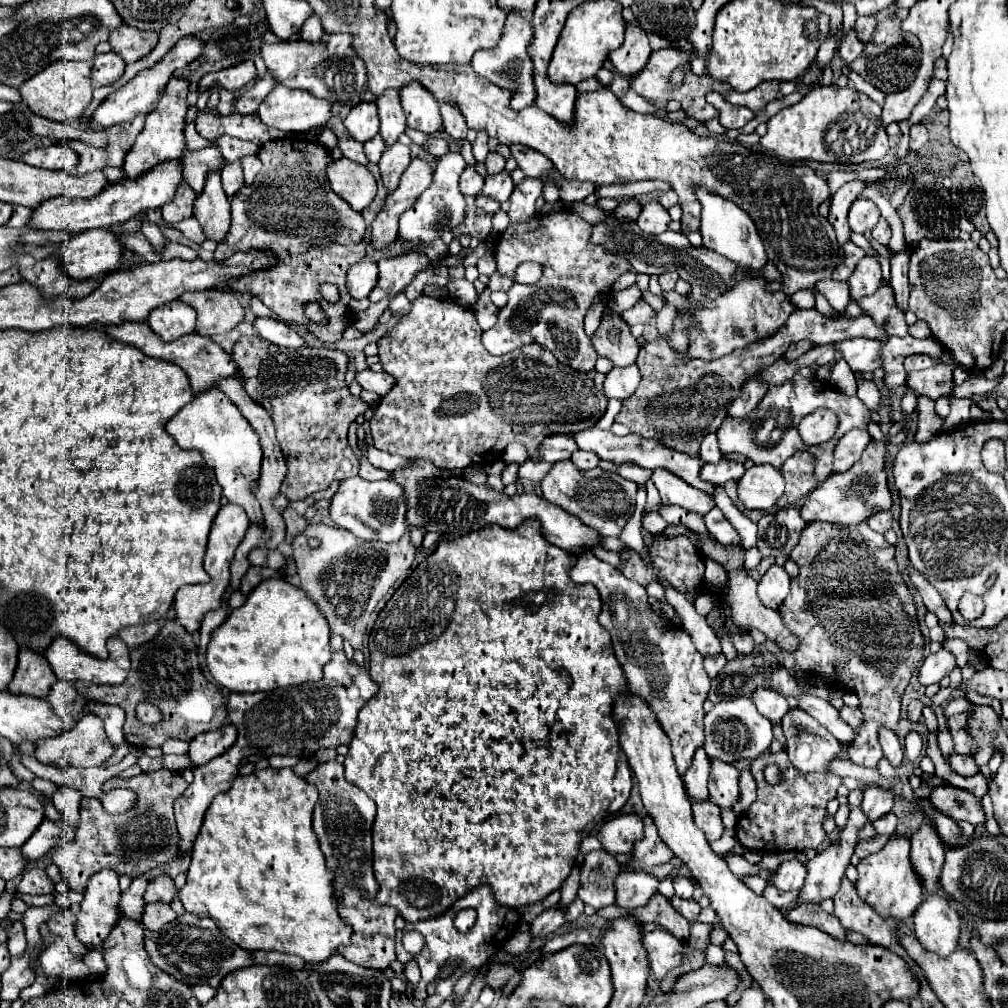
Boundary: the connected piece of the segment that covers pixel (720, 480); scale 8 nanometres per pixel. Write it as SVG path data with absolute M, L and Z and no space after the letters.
M720 460L718 464L704 464L700 470L702 480L712 482L712 484L726 484L728 480L738 480L744 474L744 464L734 462L734 460Z

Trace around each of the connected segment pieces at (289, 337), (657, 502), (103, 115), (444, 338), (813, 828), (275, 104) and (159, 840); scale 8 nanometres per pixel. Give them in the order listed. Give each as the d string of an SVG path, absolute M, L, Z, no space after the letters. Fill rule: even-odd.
M258 318L256 320L256 330L262 338L270 340L272 344L278 346L286 346L286 348L304 348L306 340L290 326L286 326L284 322L272 320L272 318Z
M648 482L646 492L648 492L648 500L646 500L646 504L644 504L644 514L648 514L648 512L658 512L660 506L662 506L662 500L660 500L660 496L658 496L658 490Z
M186 36L186 40L178 40L178 44L162 58L158 60L158 64L154 64L152 68L146 68L142 72L138 72L128 84L124 84L122 88L118 88L116 92L112 92L92 114L90 122L88 122L88 128L90 132L100 132L100 130L106 130L110 126L116 126L116 124L122 124L122 122L128 122L140 114L150 114L160 96L162 96L162 88L166 86L166 82L170 80L170 76L174 74L174 70L178 68L186 68L190 64L190 60L194 60L194 56L198 56L198 48L202 48L202 42L196 40L194 36Z
M420 294L414 302L412 302L412 308L406 316L400 318L398 324L394 324L380 340L378 340L378 356L380 356L380 364L384 366L386 372L390 372L396 380L394 388L380 398L378 406L376 406L376 412L374 412L374 418L370 420L370 430L372 430L372 438L374 438L374 446L378 450L386 450L390 454L398 454L398 456L404 456L404 458L426 458L426 460L432 460L436 466L440 468L448 468L448 470L464 470L466 466L472 466L472 464L488 464L492 460L496 460L502 450L510 444L510 442L522 442L526 448L528 448L528 456L530 460L534 462L540 462L538 460L538 444L542 442L542 438L546 438L548 434L576 434L580 430L586 430L590 426L594 426L602 414L606 412L608 408L608 398L604 396L604 392L600 388L596 388L594 380L588 378L588 374L582 374L566 364L560 364L554 354L550 350L544 350L544 348L538 348L538 344L530 344L526 348L520 348L518 352L510 352L506 356L492 356L488 354L488 350L482 346L482 328L478 326L476 322L476 316L470 308L466 306L460 306L458 302L454 300L438 300L438 298L432 298L432 296L426 296L426 294Z
M784 750L756 758L752 762L752 776L758 782L758 798L750 806L750 810L738 818L738 842L744 848L760 854L820 848L826 840L826 832L822 828L822 822L826 818L826 804L836 798L836 790L842 784L842 778L834 774L802 774L796 768L790 768L790 760L786 760ZM768 762L778 764L782 770L782 780L774 786L762 780L762 766L766 766Z
M278 84L258 108L258 116L266 126L284 130L288 134L306 132L324 124L330 118L332 104L310 96L306 90L294 90Z
M172 770L142 772L132 778L108 778L102 784L102 790L112 788L130 788L138 794L138 804L134 810L122 816L110 816L98 798L82 798L80 802L80 824L76 830L74 842L68 842L58 848L54 854L54 864L60 868L68 886L76 892L84 892L86 882L98 868L112 868L118 874L138 876L162 860L170 862L174 858L174 848L178 848L178 832L174 824L172 804L188 788L188 782Z

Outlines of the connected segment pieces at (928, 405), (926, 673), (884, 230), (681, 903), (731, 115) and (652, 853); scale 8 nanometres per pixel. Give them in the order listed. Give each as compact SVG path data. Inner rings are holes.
M918 398L918 432L914 436L916 442L928 442L934 434L940 434L942 418L934 410L934 402L930 398Z
M942 648L940 652L926 656L924 664L922 664L920 670L918 670L918 682L920 682L922 686L936 684L936 682L940 682L944 676L948 676L954 666L956 666L956 658L954 658L946 648Z
M880 218L880 222L874 226L872 238L876 242L880 242L882 246L888 246L888 242L890 242L890 226L888 226L888 222L884 218Z
M674 896L674 898L670 900L670 904L672 904L674 910L680 912L686 920L696 920L698 914L700 914L700 906L698 906L696 900L684 900L684 898Z
M710 92L710 94L706 96L706 101L720 112L720 124L722 124L724 128L734 128L734 130L738 130L738 128L742 128L744 124L748 124L748 122L754 118L754 112L752 112L750 108L734 106L734 104L726 102L726 100L720 96L720 92Z
M652 824L644 830L644 838L636 842L636 848L632 850L630 866L632 868L650 868L650 866L666 864L672 858L674 854L670 852L670 848L666 848L662 838L658 836L658 830Z

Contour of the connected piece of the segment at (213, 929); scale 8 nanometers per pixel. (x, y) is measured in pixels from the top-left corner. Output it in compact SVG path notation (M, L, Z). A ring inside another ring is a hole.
M182 914L172 928L164 928L160 932L150 932L144 930L146 934L146 952L150 960L170 976L174 976L178 982L186 986L212 986L218 988L222 982L222 976L230 974L234 968L244 968L250 964L282 964L288 969L302 970L306 968L306 962L298 956L288 956L282 952L246 952L244 948L238 948L232 940L222 936L218 932L218 926L214 924L212 918L198 918L194 914Z

